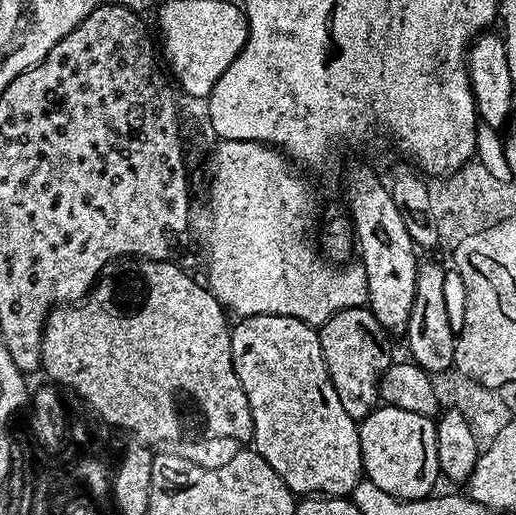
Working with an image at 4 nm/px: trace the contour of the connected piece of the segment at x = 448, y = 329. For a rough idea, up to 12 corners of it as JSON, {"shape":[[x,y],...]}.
{"shape":[[417,265],[403,333],[412,363],[430,374],[455,358],[445,272]]}

